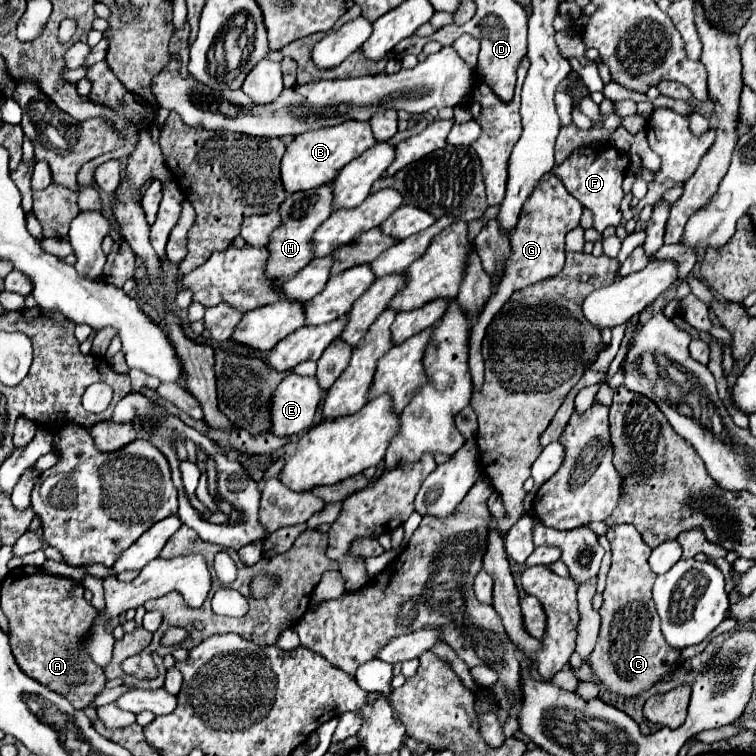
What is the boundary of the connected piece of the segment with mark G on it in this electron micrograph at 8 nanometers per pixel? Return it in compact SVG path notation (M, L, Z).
M547 174L539 180L539 184L533 188L531 196L523 204L519 224L515 228L515 234L511 234L511 256L505 264L505 276L501 284L493 290L491 298L483 306L477 324L471 332L471 352L469 352L469 370L474 389L478 389L483 383L484 360L481 358L481 340L485 336L487 324L493 320L493 316L501 310L501 306L509 300L509 296L525 286L531 286L535 282L541 282L545 278L551 278L563 270L565 264L565 234L579 226L583 206L563 188L561 180L553 174Z

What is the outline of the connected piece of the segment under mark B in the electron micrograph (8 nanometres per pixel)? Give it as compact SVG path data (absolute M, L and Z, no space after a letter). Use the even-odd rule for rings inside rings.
M347 120L347 124L299 134L287 146L285 156L281 160L281 182L283 182L285 192L289 192L289 194L305 192L305 190L315 190L319 186L331 184L331 180L337 176L337 172L345 164L349 164L353 158L363 154L373 144L375 144L375 138L371 136L369 122Z

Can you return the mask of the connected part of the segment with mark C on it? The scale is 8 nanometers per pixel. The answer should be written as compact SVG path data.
M633 524L613 526L605 536L611 544L613 564L607 574L603 606L599 608L599 638L587 664L611 692L621 696L637 696L641 690L651 688L659 678L665 678L677 670L679 650L667 646L659 628L659 616L651 598L651 588L657 576L647 564L651 548L643 542Z

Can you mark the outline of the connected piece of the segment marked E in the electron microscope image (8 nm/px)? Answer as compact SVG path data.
M287 374L281 380L281 384L271 392L271 428L269 428L269 432L279 438L285 438L285 436L301 434L307 428L311 428L321 396L323 396L323 392L315 384L315 378Z

